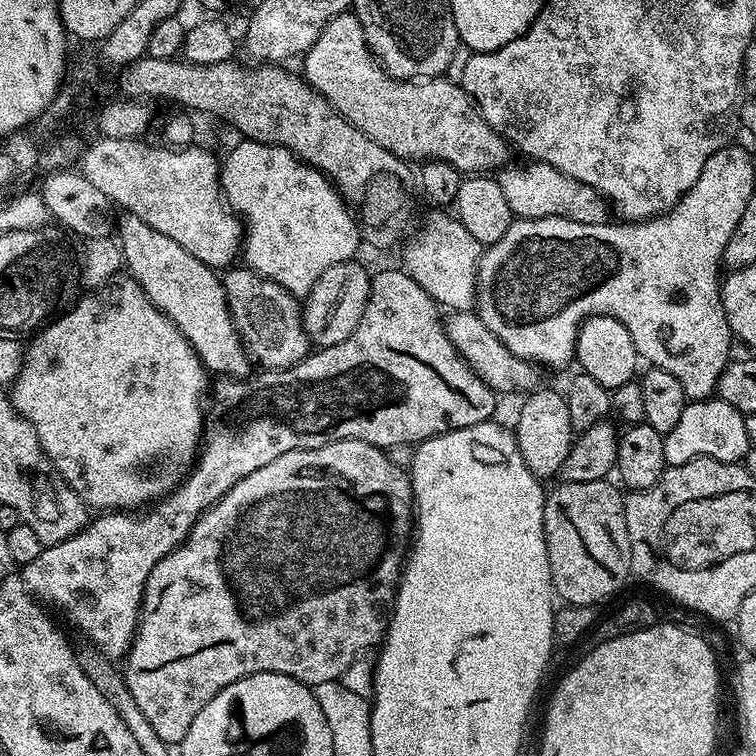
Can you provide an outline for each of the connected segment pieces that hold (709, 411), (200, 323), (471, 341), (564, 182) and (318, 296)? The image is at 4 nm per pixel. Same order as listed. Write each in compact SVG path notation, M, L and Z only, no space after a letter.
M719 398L693 400L685 403L682 418L678 418L674 430L664 433L664 463L667 467L682 466L686 462L705 456L711 460L720 460L723 464L735 464L743 461L749 450L746 438L745 415L730 402Z
M121 215L120 255L127 275L138 282L138 286L178 326L178 330L191 342L192 348L200 355L209 373L223 377L244 378L249 375L250 357L248 349L236 333L232 315L226 302L224 281L213 269L207 268L202 261L194 258L174 238L146 226L142 218Z
M449 311L444 320L444 329L452 345L460 352L461 358L492 387L493 392L497 394L503 394L503 392L521 392L521 394L527 394L535 392L541 387L541 365L533 364L530 360L518 358L518 354L510 351L485 326L475 311Z
M543 162L524 164L509 163L499 169L494 176L502 194L506 194L506 202L513 217L529 220L557 216L583 224L602 224L609 219L609 205L600 193L586 186L586 182L578 178L570 178L562 174L562 170Z
M355 259L338 262L338 266L330 266L318 282L310 290L303 301L304 329L309 341L317 349L329 348L342 343L360 324L362 314L368 305L368 296L372 293L372 276Z

